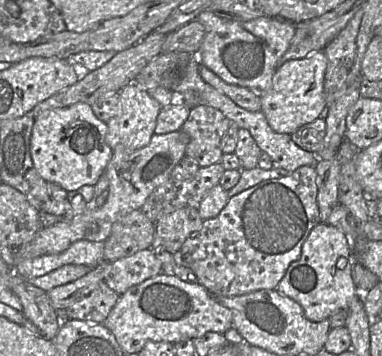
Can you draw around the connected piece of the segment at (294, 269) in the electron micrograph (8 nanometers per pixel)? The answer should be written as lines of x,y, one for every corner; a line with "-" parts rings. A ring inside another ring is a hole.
320,222
309,233
299,260
291,263
276,290
296,301
308,320
319,322
328,319
338,311
347,310
351,301
358,297
352,279
355,262
349,237
335,226

